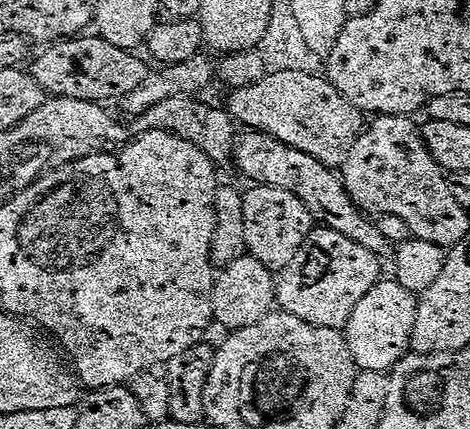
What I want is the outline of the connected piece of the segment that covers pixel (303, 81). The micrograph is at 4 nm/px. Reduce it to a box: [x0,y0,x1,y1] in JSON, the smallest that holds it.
[228,70,364,167]

